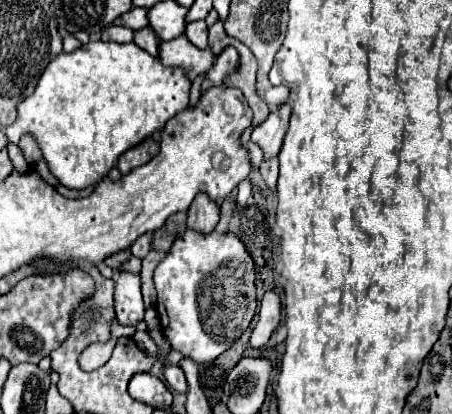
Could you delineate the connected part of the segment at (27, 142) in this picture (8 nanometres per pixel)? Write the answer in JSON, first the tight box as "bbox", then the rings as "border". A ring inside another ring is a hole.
{"bbox":[18,134,42,164],"border":[[[24,134],[24,136],[22,136],[22,140],[20,140],[18,144],[20,144],[20,148],[22,148],[22,152],[24,152],[26,160],[28,160],[28,164],[36,164],[36,162],[40,162],[40,160],[42,160],[40,146],[38,146],[36,142],[32,142],[32,138],[30,138],[28,134]]]}

